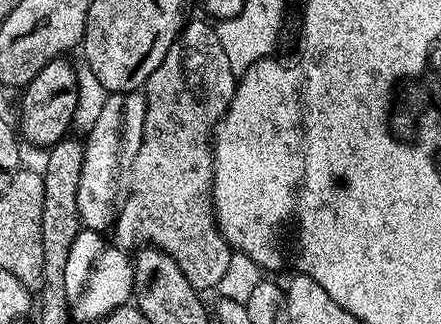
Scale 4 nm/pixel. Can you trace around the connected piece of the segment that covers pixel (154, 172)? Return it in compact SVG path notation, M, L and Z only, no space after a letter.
M189 20L174 39L166 59L158 63L154 75L150 75L146 86L146 127L142 131L142 147L130 167L126 182L127 193L121 204L116 223L110 230L111 240L125 251L136 251L152 246L174 258L182 267L182 275L198 291L215 290L226 272L234 252L228 240L220 234L216 225L216 210L212 207L212 180L214 159L212 146L214 130L230 107L236 94L238 74L230 67L226 51L218 39L215 28L207 20Z

